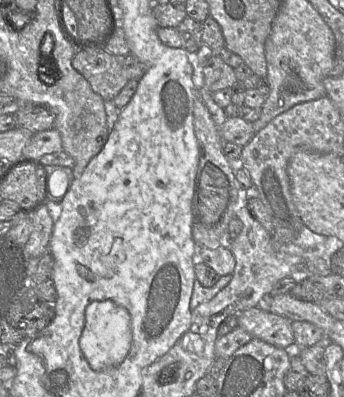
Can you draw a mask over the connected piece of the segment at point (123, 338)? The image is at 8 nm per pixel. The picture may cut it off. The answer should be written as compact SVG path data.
M112 300L93 301L87 305L79 347L92 370L103 371L119 365L129 352L131 340L130 315L124 307Z

